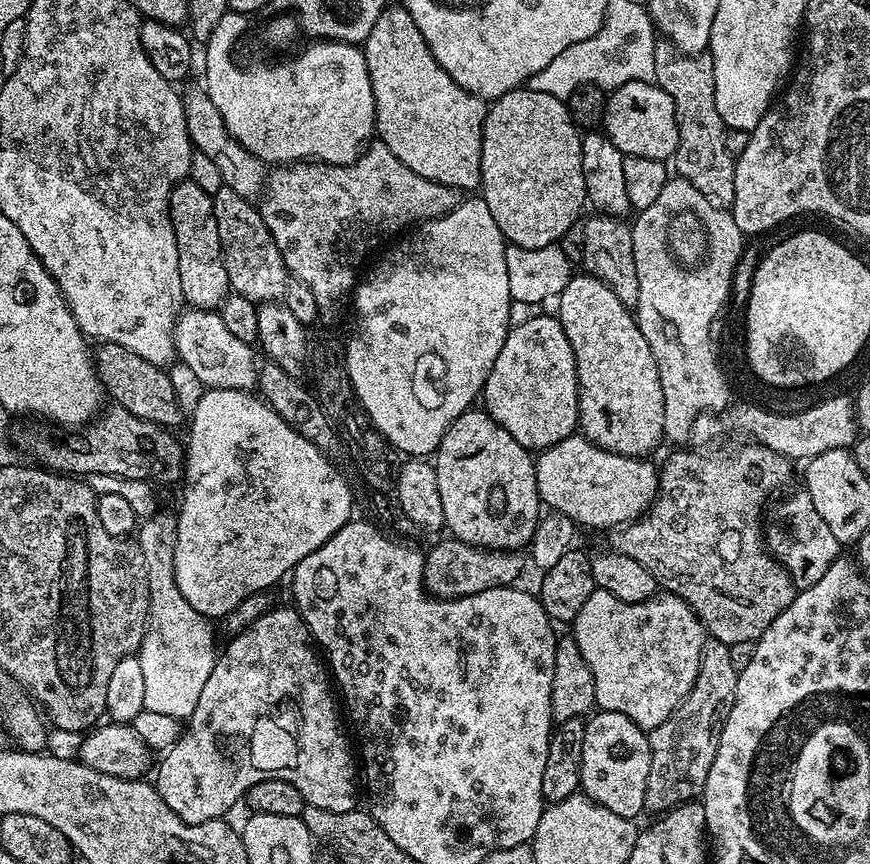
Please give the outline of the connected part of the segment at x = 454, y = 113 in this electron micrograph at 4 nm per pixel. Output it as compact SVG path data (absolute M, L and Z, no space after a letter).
M391 6L385 9L384 13L374 22L374 30L370 30L370 34L364 40L362 51L366 58L366 70L370 70L370 86L372 87L374 106L376 107L376 132L383 144L392 151L394 158L398 158L398 162L410 166L410 170L414 170L414 174L422 174L422 178L430 178L430 182L445 184L457 190L463 190L463 188L479 189L484 119L489 109L489 105L486 103L484 97L472 96L466 90L462 90L462 86L458 86L458 82L454 82L454 78L450 78L450 74L446 74L446 70L442 70L442 66L434 58L434 54L430 50L426 38L422 38L418 26L414 22L414 18L410 18L407 8L403 6Z

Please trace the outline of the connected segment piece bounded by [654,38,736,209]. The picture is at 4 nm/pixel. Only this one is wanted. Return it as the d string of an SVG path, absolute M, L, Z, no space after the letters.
M660 38L654 46L654 72L655 83L666 90L670 98L674 98L674 110L678 118L675 175L690 182L690 186L694 186L694 190L698 190L698 194L710 202L710 206L731 209L736 161L730 151L726 150L726 129L716 105L714 62L711 55L683 52L669 40Z

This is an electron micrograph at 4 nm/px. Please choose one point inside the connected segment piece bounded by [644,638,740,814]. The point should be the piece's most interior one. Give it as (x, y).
(683, 747)

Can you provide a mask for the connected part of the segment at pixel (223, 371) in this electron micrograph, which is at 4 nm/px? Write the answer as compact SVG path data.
M188 308L181 311L176 320L176 354L179 363L184 363L208 388L255 389L258 359L252 351L253 345L242 342L242 338L234 338L234 334L226 330L219 311Z

